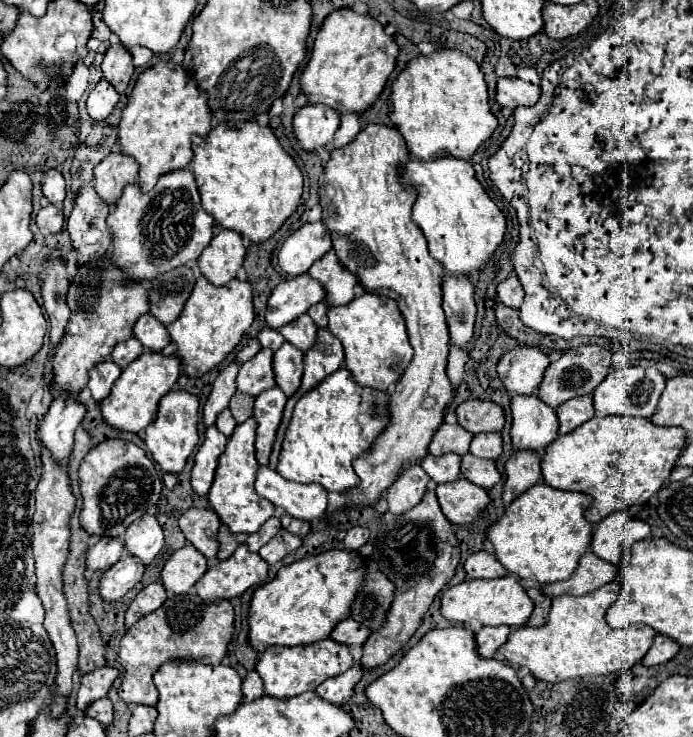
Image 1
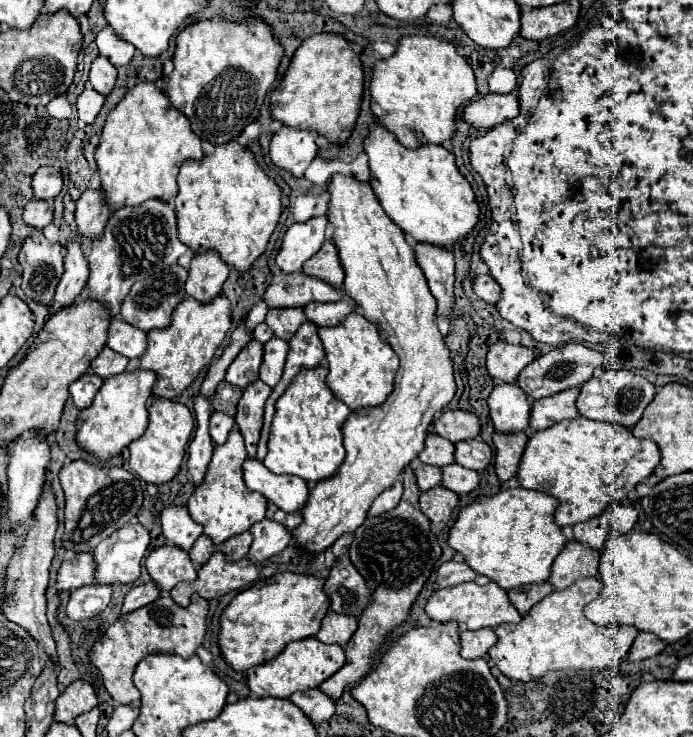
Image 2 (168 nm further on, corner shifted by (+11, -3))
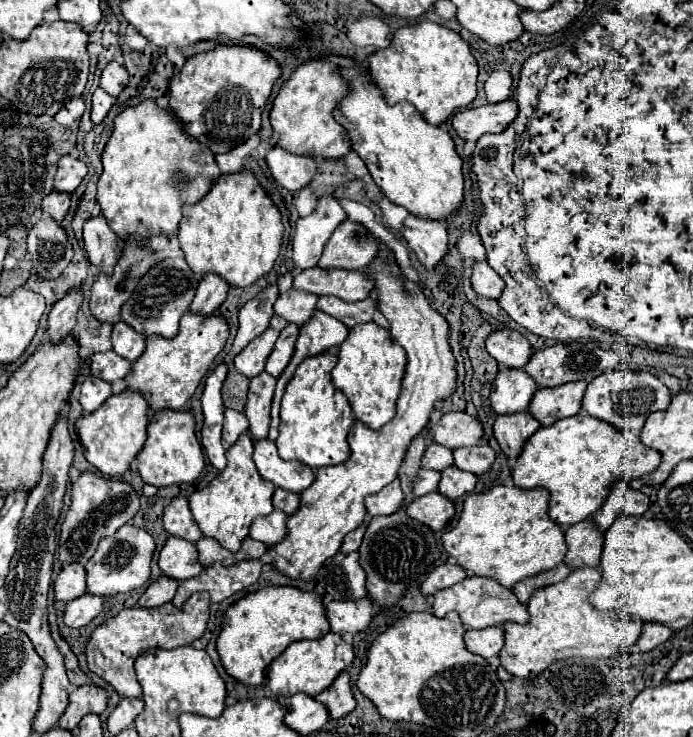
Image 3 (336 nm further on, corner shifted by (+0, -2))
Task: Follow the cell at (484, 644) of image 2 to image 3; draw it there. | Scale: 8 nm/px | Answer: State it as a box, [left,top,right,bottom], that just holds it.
[463,627,503,659]

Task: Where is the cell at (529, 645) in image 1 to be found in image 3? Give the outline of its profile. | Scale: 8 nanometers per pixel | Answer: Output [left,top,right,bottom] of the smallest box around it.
[499,567,643,679]

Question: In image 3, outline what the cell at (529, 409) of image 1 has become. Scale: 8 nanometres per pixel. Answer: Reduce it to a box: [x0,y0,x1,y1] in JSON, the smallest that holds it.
[491,369,535,415]

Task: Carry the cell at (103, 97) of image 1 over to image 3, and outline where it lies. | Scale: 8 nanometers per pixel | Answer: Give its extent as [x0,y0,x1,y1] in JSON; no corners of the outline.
[91,87,115,123]

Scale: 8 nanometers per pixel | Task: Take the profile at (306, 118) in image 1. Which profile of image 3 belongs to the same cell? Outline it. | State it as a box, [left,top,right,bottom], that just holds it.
[267,147,317,193]

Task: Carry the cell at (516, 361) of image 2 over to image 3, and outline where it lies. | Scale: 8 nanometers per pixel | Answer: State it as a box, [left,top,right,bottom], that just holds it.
[485,329,531,369]

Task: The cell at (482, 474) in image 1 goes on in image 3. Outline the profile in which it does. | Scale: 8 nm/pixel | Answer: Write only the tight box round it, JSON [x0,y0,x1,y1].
[437,467,477,499]

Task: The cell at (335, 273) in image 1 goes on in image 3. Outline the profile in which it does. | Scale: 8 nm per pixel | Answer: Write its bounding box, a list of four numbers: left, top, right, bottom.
[319,219,377,269]

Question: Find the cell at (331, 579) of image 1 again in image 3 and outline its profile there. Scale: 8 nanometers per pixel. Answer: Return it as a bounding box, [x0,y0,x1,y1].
[217,587,331,687]

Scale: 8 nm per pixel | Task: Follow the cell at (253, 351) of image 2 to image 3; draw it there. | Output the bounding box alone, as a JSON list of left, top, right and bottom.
[233,327,277,379]

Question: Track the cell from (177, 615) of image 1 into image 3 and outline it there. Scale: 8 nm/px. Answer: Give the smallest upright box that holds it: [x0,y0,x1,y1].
[85,593,209,697]

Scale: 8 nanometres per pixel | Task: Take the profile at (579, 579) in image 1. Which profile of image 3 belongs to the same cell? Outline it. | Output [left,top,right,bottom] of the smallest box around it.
[565,519,603,569]

